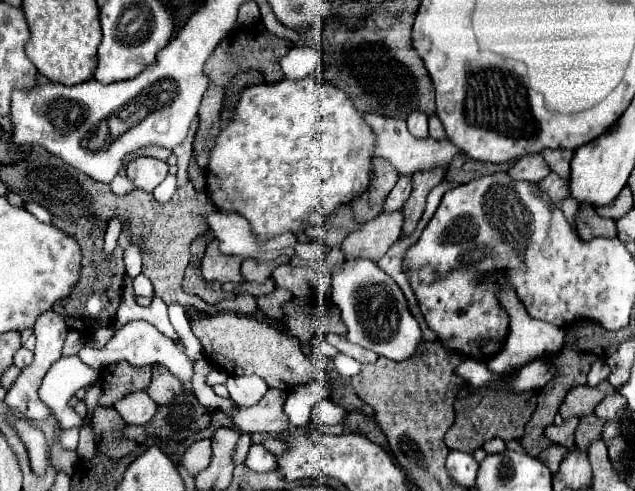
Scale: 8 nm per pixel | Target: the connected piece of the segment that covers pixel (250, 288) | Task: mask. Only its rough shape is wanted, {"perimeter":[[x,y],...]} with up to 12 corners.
{"perimeter":[[271,278],[263,284],[247,284],[241,288],[251,296],[265,296],[275,288]]}

